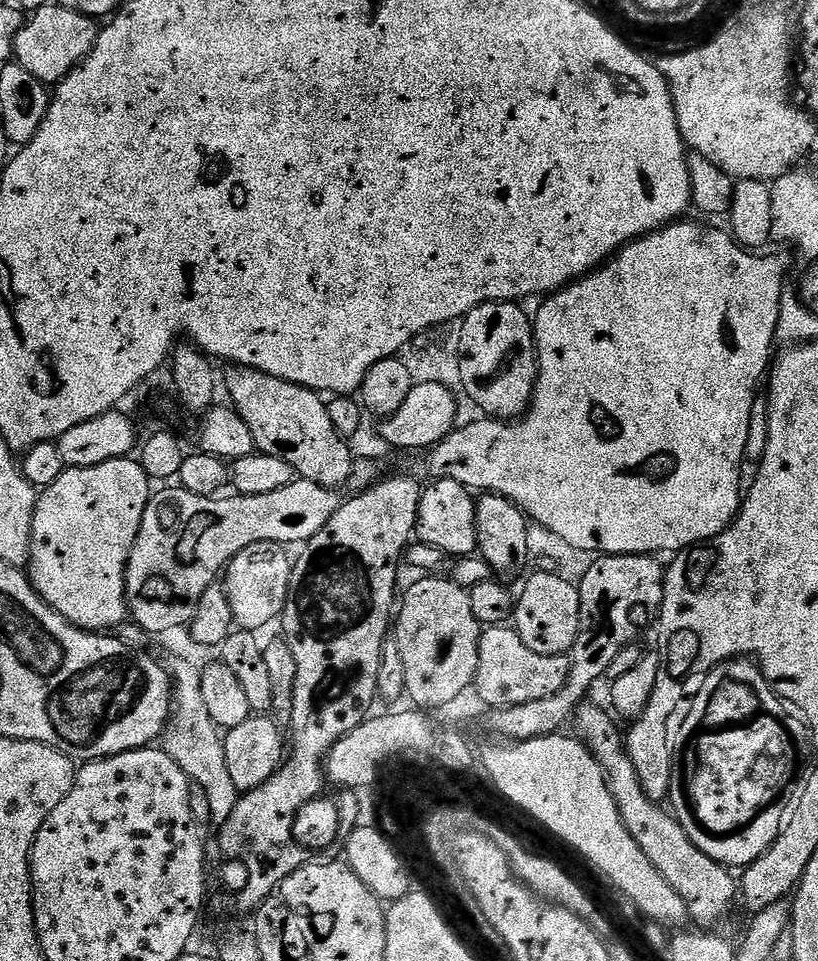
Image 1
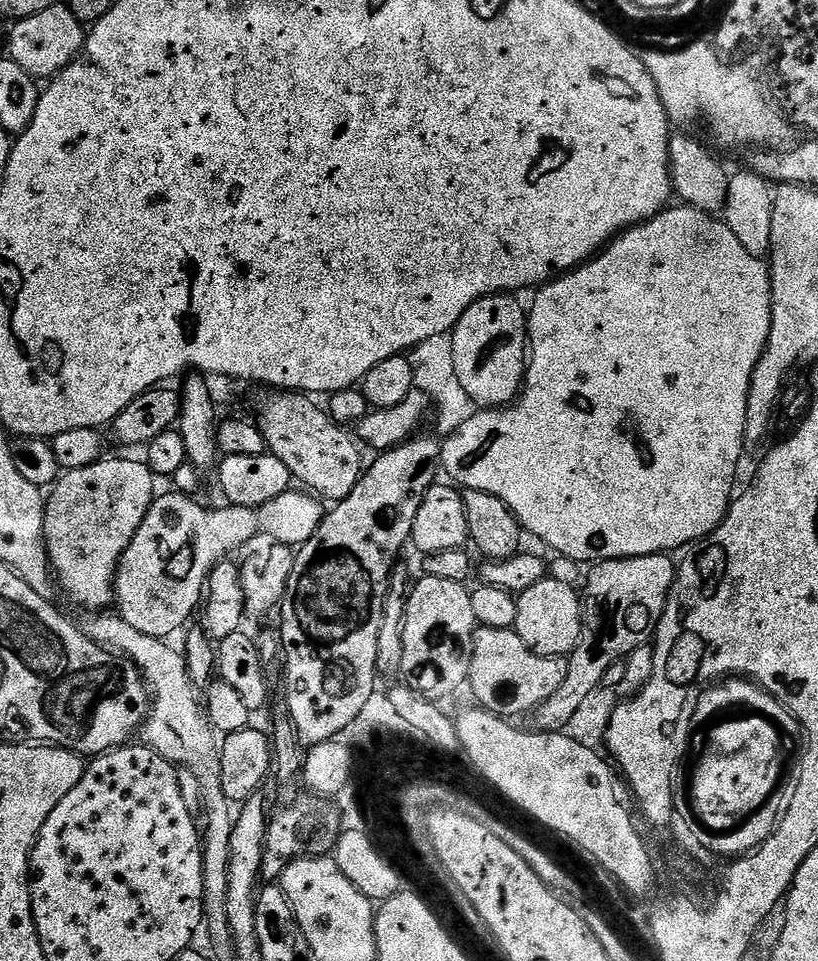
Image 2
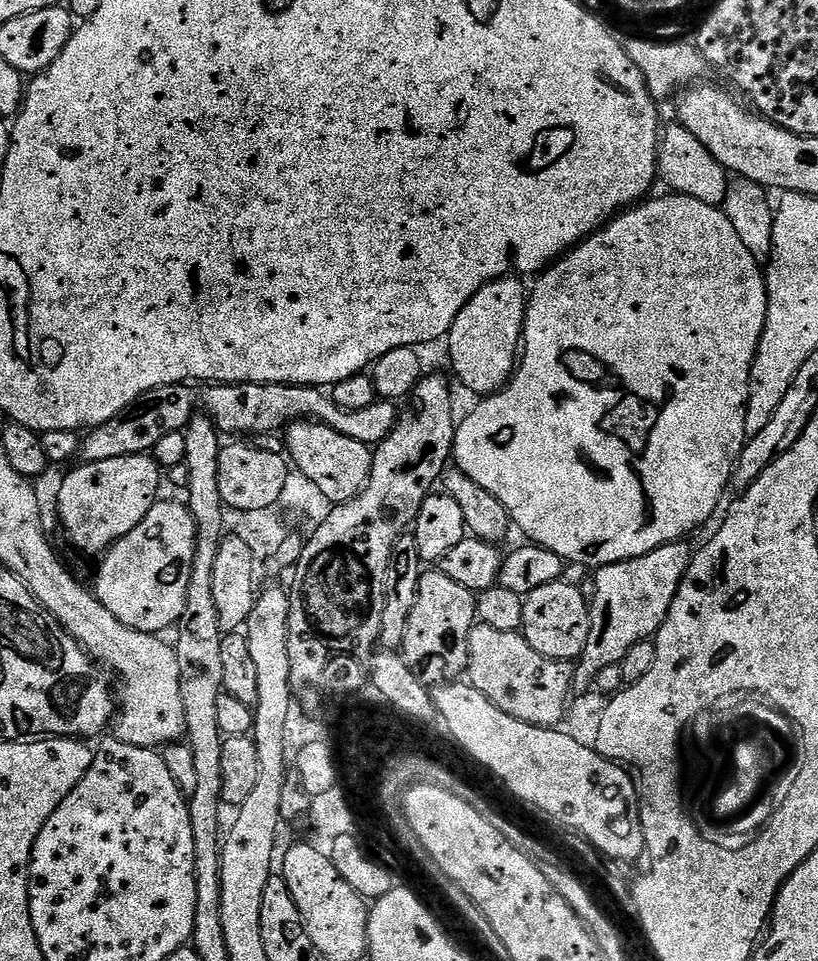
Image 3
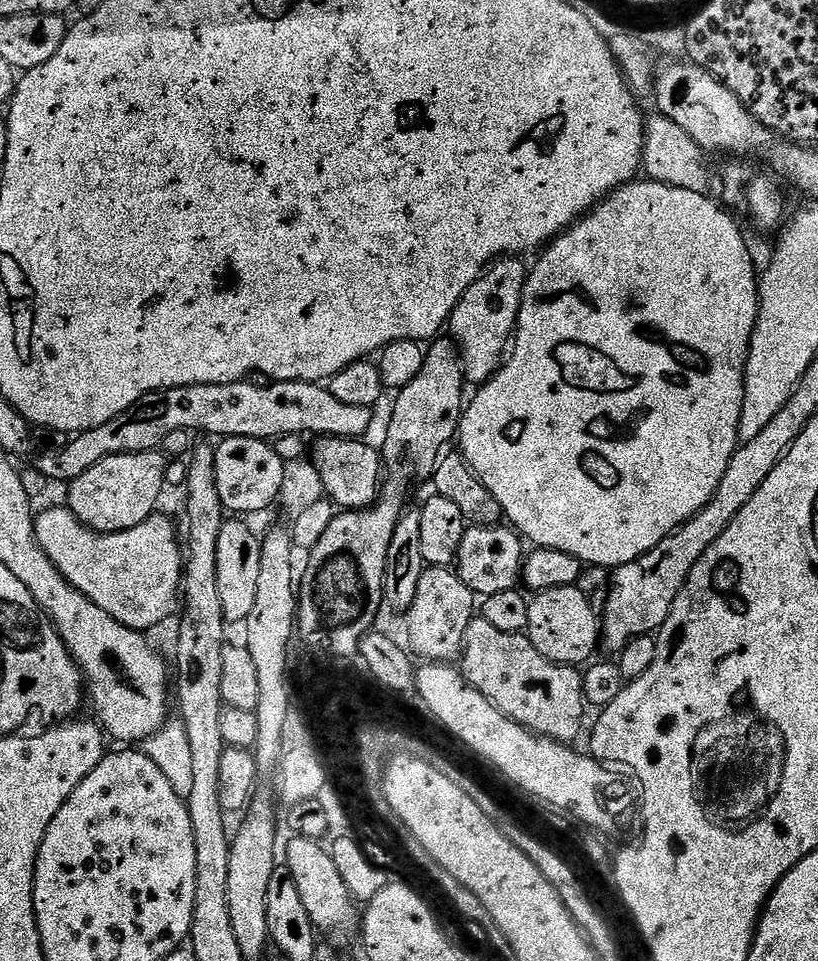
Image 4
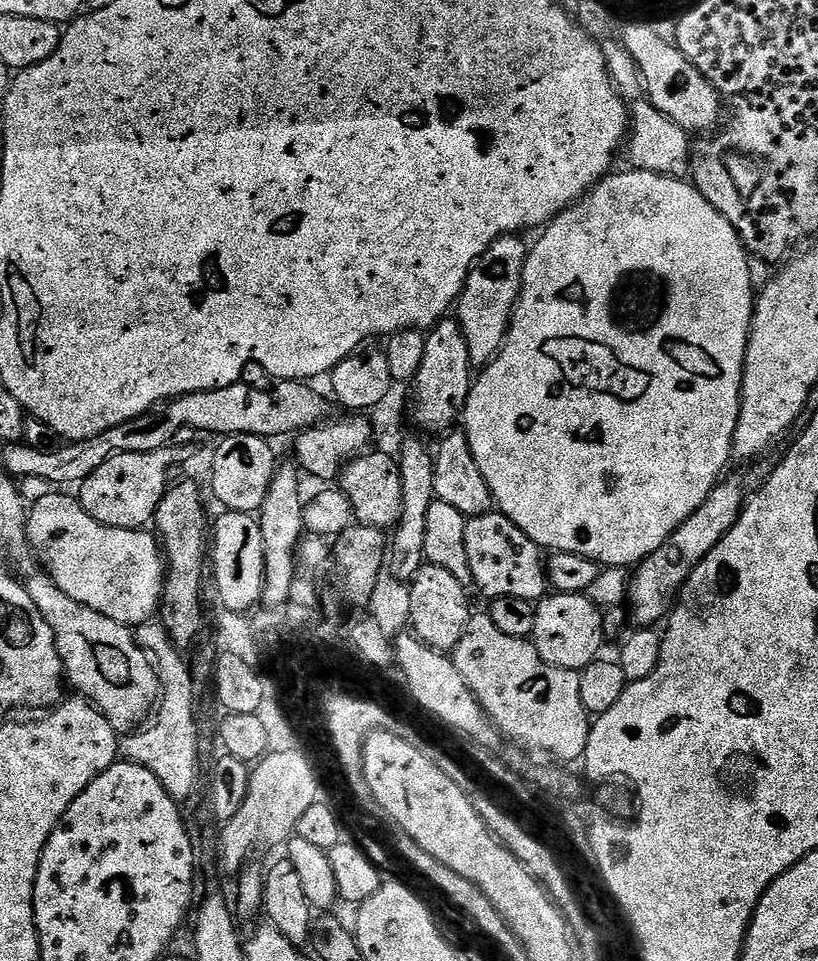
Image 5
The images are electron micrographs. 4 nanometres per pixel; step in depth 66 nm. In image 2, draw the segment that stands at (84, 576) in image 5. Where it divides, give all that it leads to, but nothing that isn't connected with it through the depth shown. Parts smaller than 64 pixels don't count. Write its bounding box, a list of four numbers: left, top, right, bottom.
[114,490,326,638]

